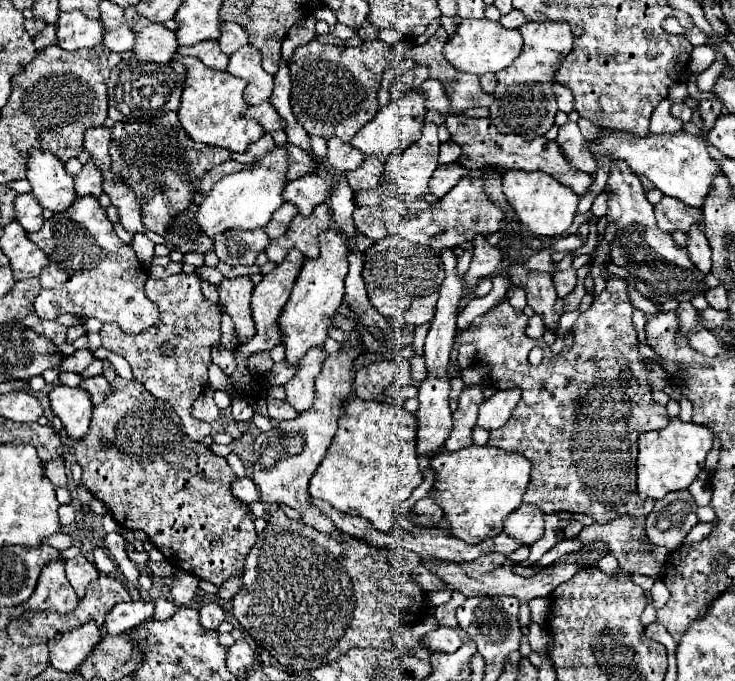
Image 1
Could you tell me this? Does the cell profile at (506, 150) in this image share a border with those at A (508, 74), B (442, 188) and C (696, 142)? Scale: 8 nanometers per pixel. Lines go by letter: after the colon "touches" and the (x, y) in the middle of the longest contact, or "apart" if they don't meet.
A: touches (513, 133)
B: touches (463, 167)
C: touches (588, 188)

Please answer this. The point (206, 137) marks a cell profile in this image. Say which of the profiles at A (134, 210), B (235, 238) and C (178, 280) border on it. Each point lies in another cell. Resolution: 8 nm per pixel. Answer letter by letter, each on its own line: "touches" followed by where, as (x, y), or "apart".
A: apart
B: apart
C: apart

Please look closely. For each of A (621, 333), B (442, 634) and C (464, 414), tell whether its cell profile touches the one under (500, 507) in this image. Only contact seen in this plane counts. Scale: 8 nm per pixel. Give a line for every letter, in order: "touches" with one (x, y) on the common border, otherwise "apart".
A: touches (520, 455)
B: apart
C: touches (460, 449)

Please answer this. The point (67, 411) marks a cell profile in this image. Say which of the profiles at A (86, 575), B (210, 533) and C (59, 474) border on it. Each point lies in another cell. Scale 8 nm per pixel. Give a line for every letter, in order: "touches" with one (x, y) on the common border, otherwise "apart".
A: apart
B: touches (89, 424)
C: apart

